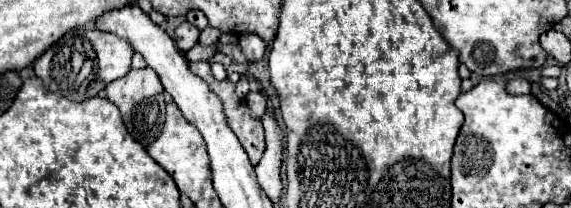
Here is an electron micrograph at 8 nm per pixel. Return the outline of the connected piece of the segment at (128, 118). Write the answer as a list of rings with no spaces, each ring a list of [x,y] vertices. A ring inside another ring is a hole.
[[[151,67],[145,69],[131,69],[125,77],[111,81],[107,87],[107,99],[119,107],[123,115],[123,123],[129,129],[129,133],[141,143],[149,145],[161,131],[163,119],[165,119],[165,101],[163,101],[163,85],[157,77],[157,73]]]

